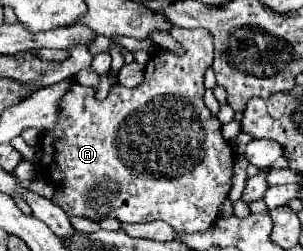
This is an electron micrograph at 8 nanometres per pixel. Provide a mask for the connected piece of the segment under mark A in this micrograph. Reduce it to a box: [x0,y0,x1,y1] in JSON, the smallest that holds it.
[40,29,234,233]

